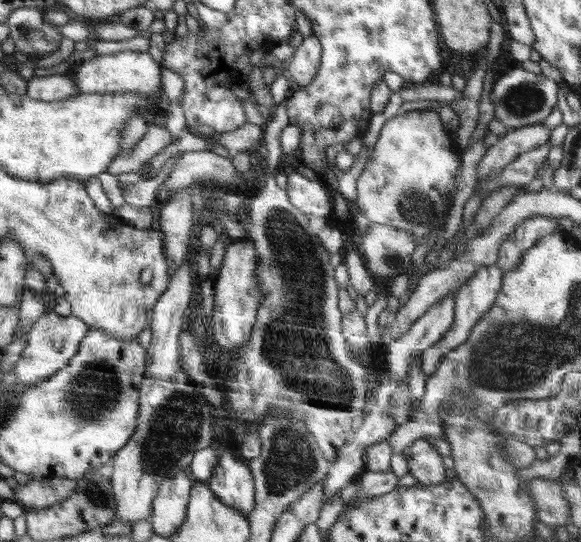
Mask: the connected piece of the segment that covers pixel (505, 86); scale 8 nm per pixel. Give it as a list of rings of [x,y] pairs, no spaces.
[[[523,67],[512,69],[490,85],[489,90],[495,103],[495,118],[499,119],[509,131],[540,123],[549,116],[557,104],[558,84],[544,75],[529,73],[529,70]]]

